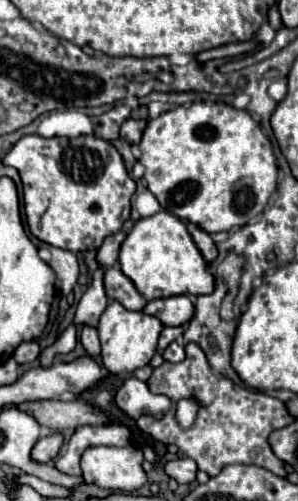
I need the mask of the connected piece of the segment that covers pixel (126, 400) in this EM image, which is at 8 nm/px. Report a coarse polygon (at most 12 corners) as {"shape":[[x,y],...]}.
{"shape":[[128,377],[116,405],[130,417],[160,417],[172,403],[150,393],[144,381]]}

